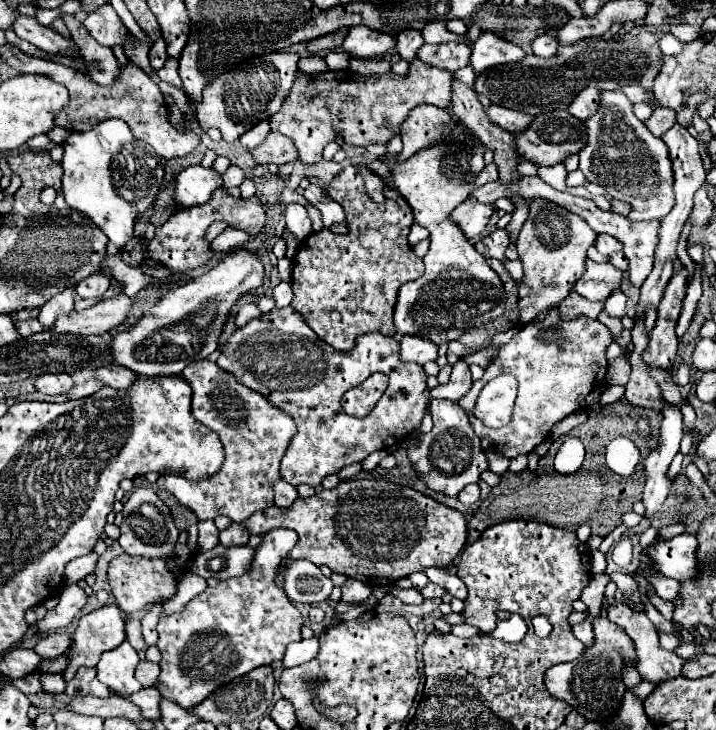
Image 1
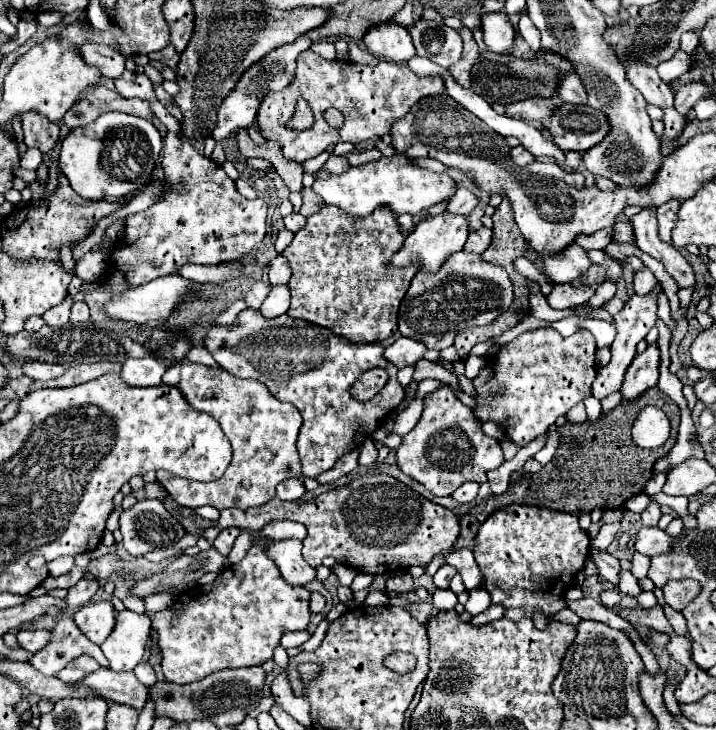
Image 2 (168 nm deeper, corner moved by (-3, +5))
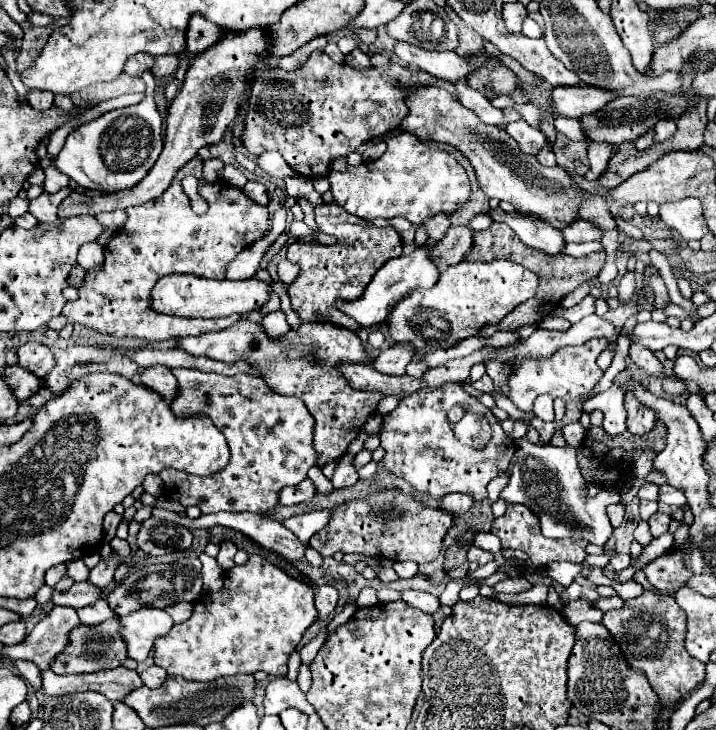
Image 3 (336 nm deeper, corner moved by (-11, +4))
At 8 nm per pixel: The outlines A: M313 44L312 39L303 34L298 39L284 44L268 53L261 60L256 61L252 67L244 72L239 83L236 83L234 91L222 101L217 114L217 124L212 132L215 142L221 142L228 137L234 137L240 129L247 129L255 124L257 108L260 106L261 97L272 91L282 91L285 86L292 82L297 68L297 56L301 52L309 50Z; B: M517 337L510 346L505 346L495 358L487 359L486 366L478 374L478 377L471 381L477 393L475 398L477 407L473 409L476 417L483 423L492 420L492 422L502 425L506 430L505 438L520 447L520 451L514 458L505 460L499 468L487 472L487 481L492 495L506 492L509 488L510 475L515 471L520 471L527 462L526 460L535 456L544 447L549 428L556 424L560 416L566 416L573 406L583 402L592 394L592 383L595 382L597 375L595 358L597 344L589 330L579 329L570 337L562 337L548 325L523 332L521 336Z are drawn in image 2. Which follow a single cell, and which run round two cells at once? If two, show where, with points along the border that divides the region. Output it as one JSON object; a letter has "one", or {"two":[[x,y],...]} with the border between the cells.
{"A":"one","B":{"two":[[545,435],[542,434],[520,447]]}}

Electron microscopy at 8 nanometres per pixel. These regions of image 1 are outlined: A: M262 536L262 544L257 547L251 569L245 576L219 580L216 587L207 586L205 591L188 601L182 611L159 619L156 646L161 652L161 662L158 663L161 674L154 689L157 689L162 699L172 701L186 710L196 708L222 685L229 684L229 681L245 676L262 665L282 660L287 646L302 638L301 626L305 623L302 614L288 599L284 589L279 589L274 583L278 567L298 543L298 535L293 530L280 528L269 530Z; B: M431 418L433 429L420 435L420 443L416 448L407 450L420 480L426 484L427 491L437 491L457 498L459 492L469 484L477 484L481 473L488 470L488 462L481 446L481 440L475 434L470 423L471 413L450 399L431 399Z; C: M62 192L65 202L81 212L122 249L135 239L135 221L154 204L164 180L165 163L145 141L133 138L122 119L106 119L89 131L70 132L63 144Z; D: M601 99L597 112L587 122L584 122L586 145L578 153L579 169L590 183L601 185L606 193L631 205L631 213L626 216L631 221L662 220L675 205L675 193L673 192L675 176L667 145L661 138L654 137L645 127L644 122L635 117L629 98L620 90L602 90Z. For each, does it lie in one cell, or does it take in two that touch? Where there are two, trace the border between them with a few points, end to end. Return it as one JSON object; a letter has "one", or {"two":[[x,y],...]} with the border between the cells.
{"A":"one","B":"one","C":"one","D":"one"}

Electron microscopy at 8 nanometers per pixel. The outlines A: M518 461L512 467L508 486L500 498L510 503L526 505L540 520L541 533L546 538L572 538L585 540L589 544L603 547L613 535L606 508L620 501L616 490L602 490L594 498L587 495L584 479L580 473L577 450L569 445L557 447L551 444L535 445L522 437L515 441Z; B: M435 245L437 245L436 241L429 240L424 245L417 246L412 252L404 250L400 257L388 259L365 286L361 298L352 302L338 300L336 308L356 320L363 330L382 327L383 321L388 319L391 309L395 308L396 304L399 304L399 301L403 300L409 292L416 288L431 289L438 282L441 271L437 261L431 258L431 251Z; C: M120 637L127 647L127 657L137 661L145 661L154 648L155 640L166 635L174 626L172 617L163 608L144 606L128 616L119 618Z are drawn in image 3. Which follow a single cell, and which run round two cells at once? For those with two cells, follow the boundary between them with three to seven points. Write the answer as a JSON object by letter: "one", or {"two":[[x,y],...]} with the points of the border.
{"A":"one","B":"one","C":"one"}

